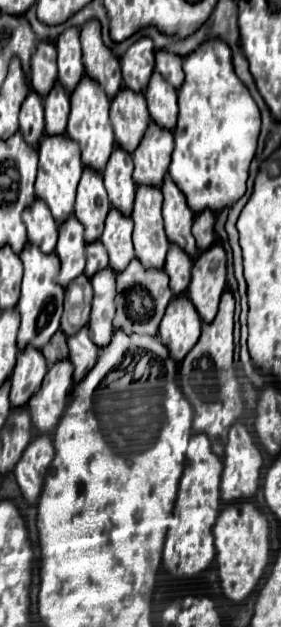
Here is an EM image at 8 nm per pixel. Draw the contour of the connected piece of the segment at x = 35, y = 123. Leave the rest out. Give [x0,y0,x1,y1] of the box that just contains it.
[20,91,44,145]

